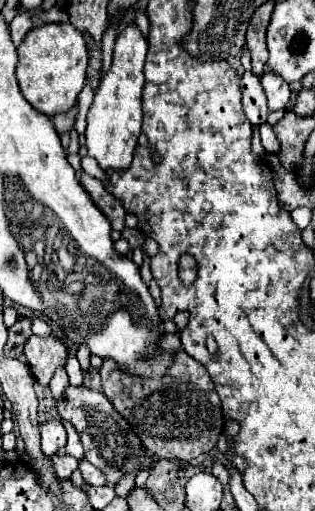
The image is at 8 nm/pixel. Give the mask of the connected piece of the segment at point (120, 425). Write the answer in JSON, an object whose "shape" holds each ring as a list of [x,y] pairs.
{"shape":[[[68,385],[64,391],[64,397],[56,401],[56,411],[62,421],[68,421],[76,429],[84,445],[86,459],[108,477],[108,487],[114,487],[114,483],[118,483],[124,473],[152,467],[152,459],[142,455],[142,447],[140,447],[140,441],[136,439],[136,433],[128,429],[126,419],[122,419],[114,411],[112,403],[108,403],[104,393],[88,389],[84,385],[80,387]]]}

